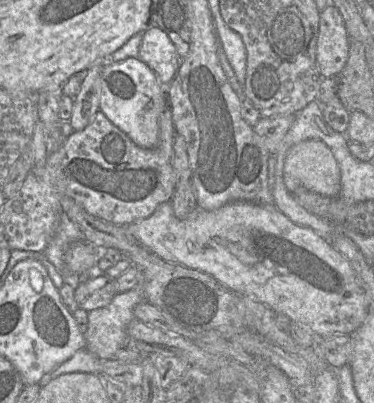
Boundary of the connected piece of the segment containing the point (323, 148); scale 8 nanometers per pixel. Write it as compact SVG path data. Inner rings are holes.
M319 139L293 145L284 164L284 184L290 193L300 187L324 197L338 196L341 172L329 147Z

